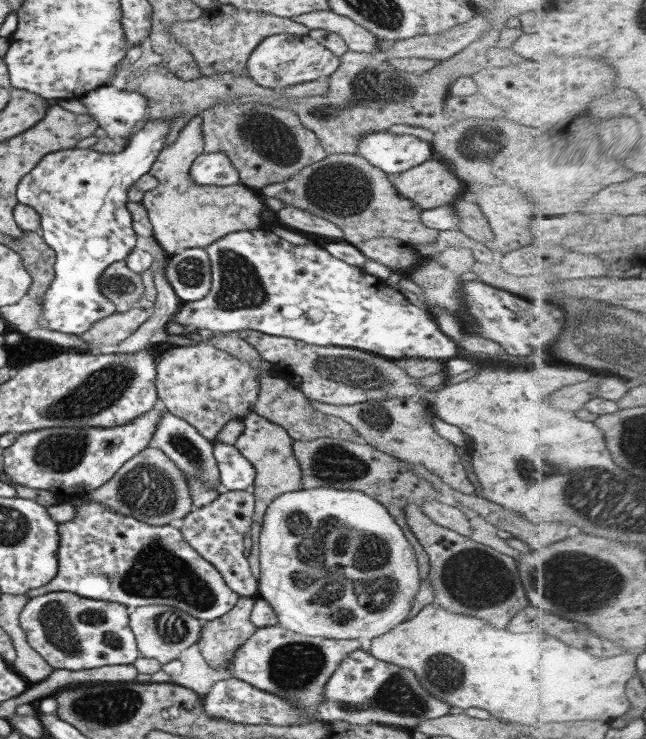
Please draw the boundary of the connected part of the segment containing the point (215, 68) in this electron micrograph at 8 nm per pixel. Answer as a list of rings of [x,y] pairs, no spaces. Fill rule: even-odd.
[[[225,5],[219,9],[210,9],[195,20],[171,23],[164,29],[165,34],[172,38],[173,43],[176,42],[193,56],[201,77],[227,72],[243,76],[249,54],[263,38],[283,33],[295,36],[308,34],[307,27],[293,22],[290,17],[234,9]]]

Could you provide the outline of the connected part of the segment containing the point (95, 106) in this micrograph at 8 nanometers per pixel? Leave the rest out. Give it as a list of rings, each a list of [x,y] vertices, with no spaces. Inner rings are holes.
[[[111,84],[95,87],[77,100],[109,138],[124,140],[125,144],[135,122],[146,116],[147,100],[144,96],[133,90],[115,88]]]

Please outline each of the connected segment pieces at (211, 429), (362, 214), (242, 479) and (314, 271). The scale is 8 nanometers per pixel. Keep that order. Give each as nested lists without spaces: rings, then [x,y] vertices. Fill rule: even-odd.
[[[205,341],[175,346],[160,352],[158,356],[159,362],[154,366],[157,398],[169,413],[181,417],[209,442],[213,441],[226,422],[241,420],[252,412],[259,392],[260,375],[272,377],[271,363],[261,361],[259,366],[255,366],[247,361],[239,361]]]
[[[332,154],[303,167],[283,183],[263,186],[258,194],[277,198],[286,205],[332,222],[343,231],[342,240],[354,247],[379,237],[399,239],[412,247],[433,245],[438,230],[423,226],[419,220],[423,210],[412,200],[399,196],[390,178],[357,154]]]
[[[213,442],[213,458],[217,462],[219,486],[227,491],[252,492],[254,468],[235,446]]]
[[[262,226],[225,234],[207,246],[204,252],[213,270],[209,291],[200,300],[181,302],[170,319],[181,324],[185,334],[201,328],[234,334],[239,330],[255,330],[269,336],[292,338],[315,346],[357,349],[393,361],[405,358],[446,361],[458,356],[458,345],[439,331],[432,316],[409,304],[399,290],[391,288],[383,280],[369,276],[359,268],[348,266],[315,243],[293,246]]]

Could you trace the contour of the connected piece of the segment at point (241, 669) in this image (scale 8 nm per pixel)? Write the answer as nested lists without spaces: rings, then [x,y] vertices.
[[[275,624],[256,628],[233,653],[227,671],[231,677],[247,682],[257,690],[287,698],[297,710],[301,710],[301,715],[317,723],[321,721],[317,706],[323,702],[323,684],[335,672],[339,662],[357,648],[360,648],[360,640],[355,638],[335,640],[303,636]]]

